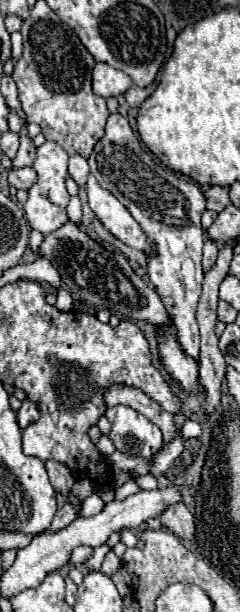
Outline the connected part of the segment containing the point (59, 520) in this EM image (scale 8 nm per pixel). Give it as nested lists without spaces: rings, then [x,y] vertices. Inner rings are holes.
[[[64,504],[64,506],[56,512],[56,516],[54,516],[50,528],[44,530],[44,532],[50,532],[50,534],[52,534],[52,530],[62,530],[62,528],[68,526],[74,518],[76,518],[76,510],[74,510],[74,506],[72,506],[72,504]]]

